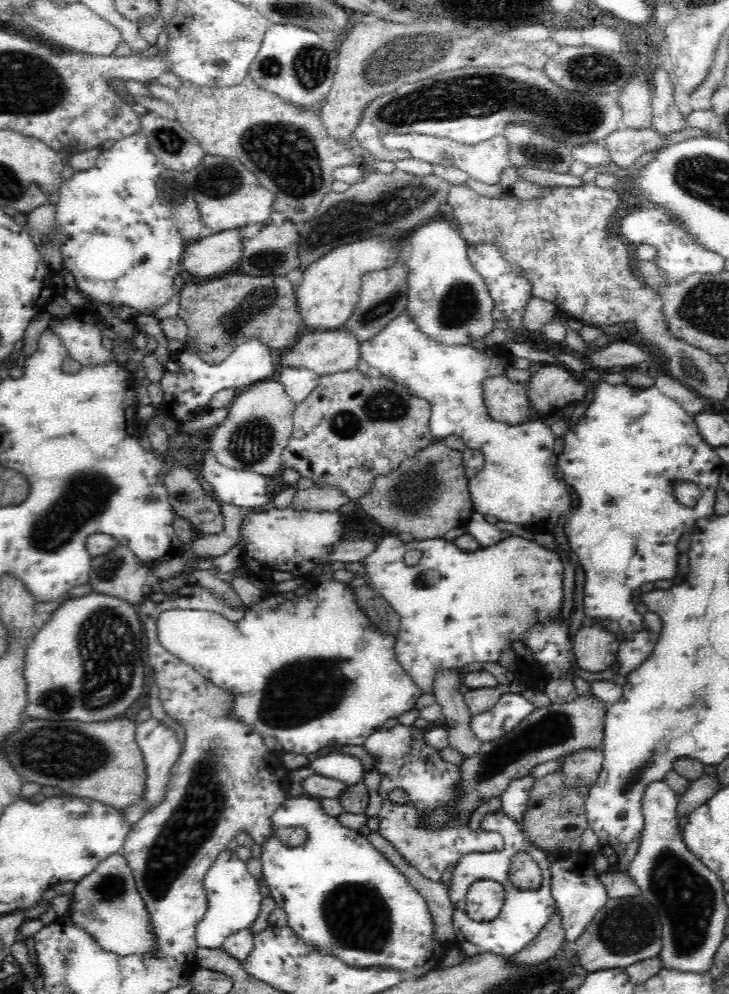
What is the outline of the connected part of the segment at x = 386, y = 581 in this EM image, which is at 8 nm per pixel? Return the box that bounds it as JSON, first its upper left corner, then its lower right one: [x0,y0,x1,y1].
[359,534,564,694]

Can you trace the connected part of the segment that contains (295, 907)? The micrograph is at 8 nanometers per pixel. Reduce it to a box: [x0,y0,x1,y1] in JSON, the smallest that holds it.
[262,794,445,978]

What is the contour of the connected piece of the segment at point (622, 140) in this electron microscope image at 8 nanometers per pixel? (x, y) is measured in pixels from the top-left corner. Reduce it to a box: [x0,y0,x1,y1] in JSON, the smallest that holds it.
[602,127,666,168]

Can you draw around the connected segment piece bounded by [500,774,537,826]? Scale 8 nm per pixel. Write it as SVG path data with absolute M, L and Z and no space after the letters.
M528 774L510 781L506 790L501 794L501 812L511 817L519 826L522 826L522 822L524 822L524 812L528 808L530 790L536 781L537 779Z

